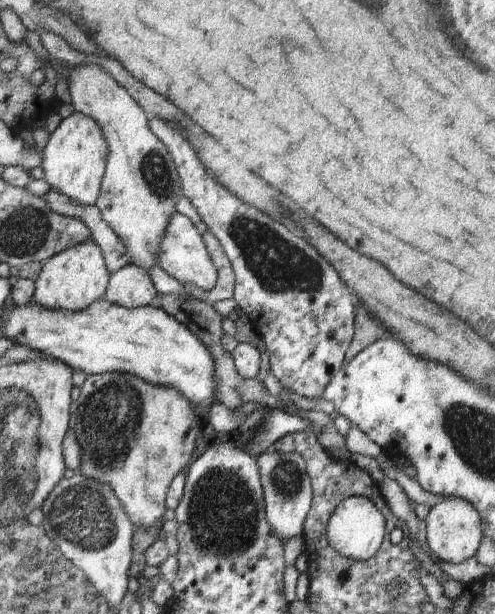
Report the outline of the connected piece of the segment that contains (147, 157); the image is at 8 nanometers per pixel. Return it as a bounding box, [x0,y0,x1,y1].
[69,63,183,270]

